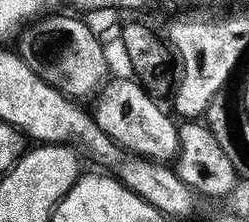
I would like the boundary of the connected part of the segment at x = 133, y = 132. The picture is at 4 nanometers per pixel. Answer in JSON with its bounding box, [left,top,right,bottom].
[91,79,180,164]

